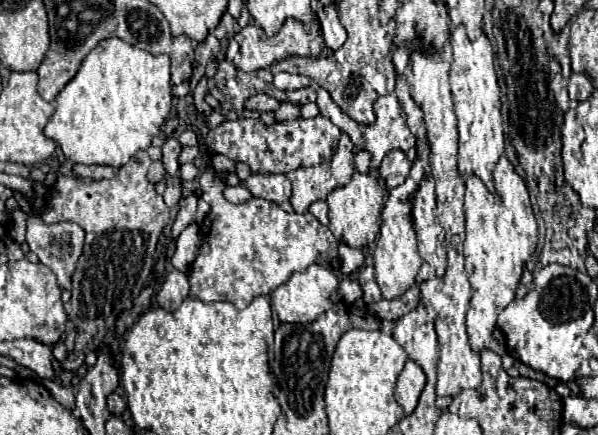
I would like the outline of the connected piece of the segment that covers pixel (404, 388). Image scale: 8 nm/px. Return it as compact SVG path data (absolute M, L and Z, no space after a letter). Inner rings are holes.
M407 360L403 372L399 374L397 380L397 388L395 388L395 400L403 406L405 414L411 414L417 406L419 394L425 386L425 372L421 370L419 364L415 364L413 360Z

